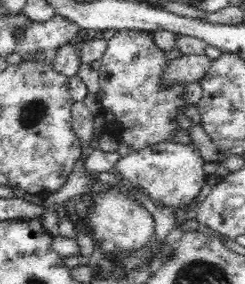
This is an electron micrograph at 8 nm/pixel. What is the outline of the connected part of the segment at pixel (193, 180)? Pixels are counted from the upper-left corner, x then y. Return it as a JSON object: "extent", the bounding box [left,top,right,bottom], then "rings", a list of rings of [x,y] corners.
{"extent":[115,140,207,207],"rings":[[[170,140],[120,157],[116,161],[115,170],[125,180],[140,186],[157,204],[180,207],[192,202],[207,182],[204,164],[206,161],[202,159],[193,142],[191,145],[184,145]]]}

